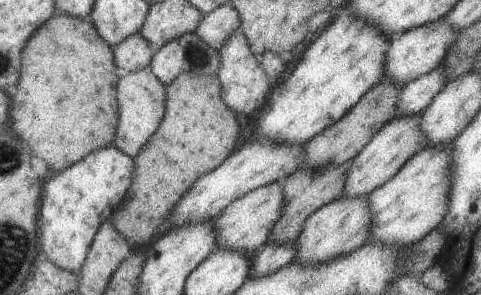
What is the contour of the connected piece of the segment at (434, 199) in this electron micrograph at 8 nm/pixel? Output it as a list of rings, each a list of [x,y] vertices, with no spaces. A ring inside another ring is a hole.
[[[454,141],[441,145],[428,145],[418,151],[410,160],[400,168],[398,174],[394,175],[388,182],[375,188],[369,195],[369,205],[373,226],[370,228],[370,241],[380,241],[384,244],[395,244],[400,248],[417,243],[420,239],[430,236],[431,230],[438,227],[446,216],[451,191],[451,153]]]

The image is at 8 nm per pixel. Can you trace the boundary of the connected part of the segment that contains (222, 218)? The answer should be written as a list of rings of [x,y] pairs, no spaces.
[[[282,181],[258,187],[231,202],[221,215],[214,218],[218,247],[245,252],[264,246],[274,225],[283,215],[284,203]]]

